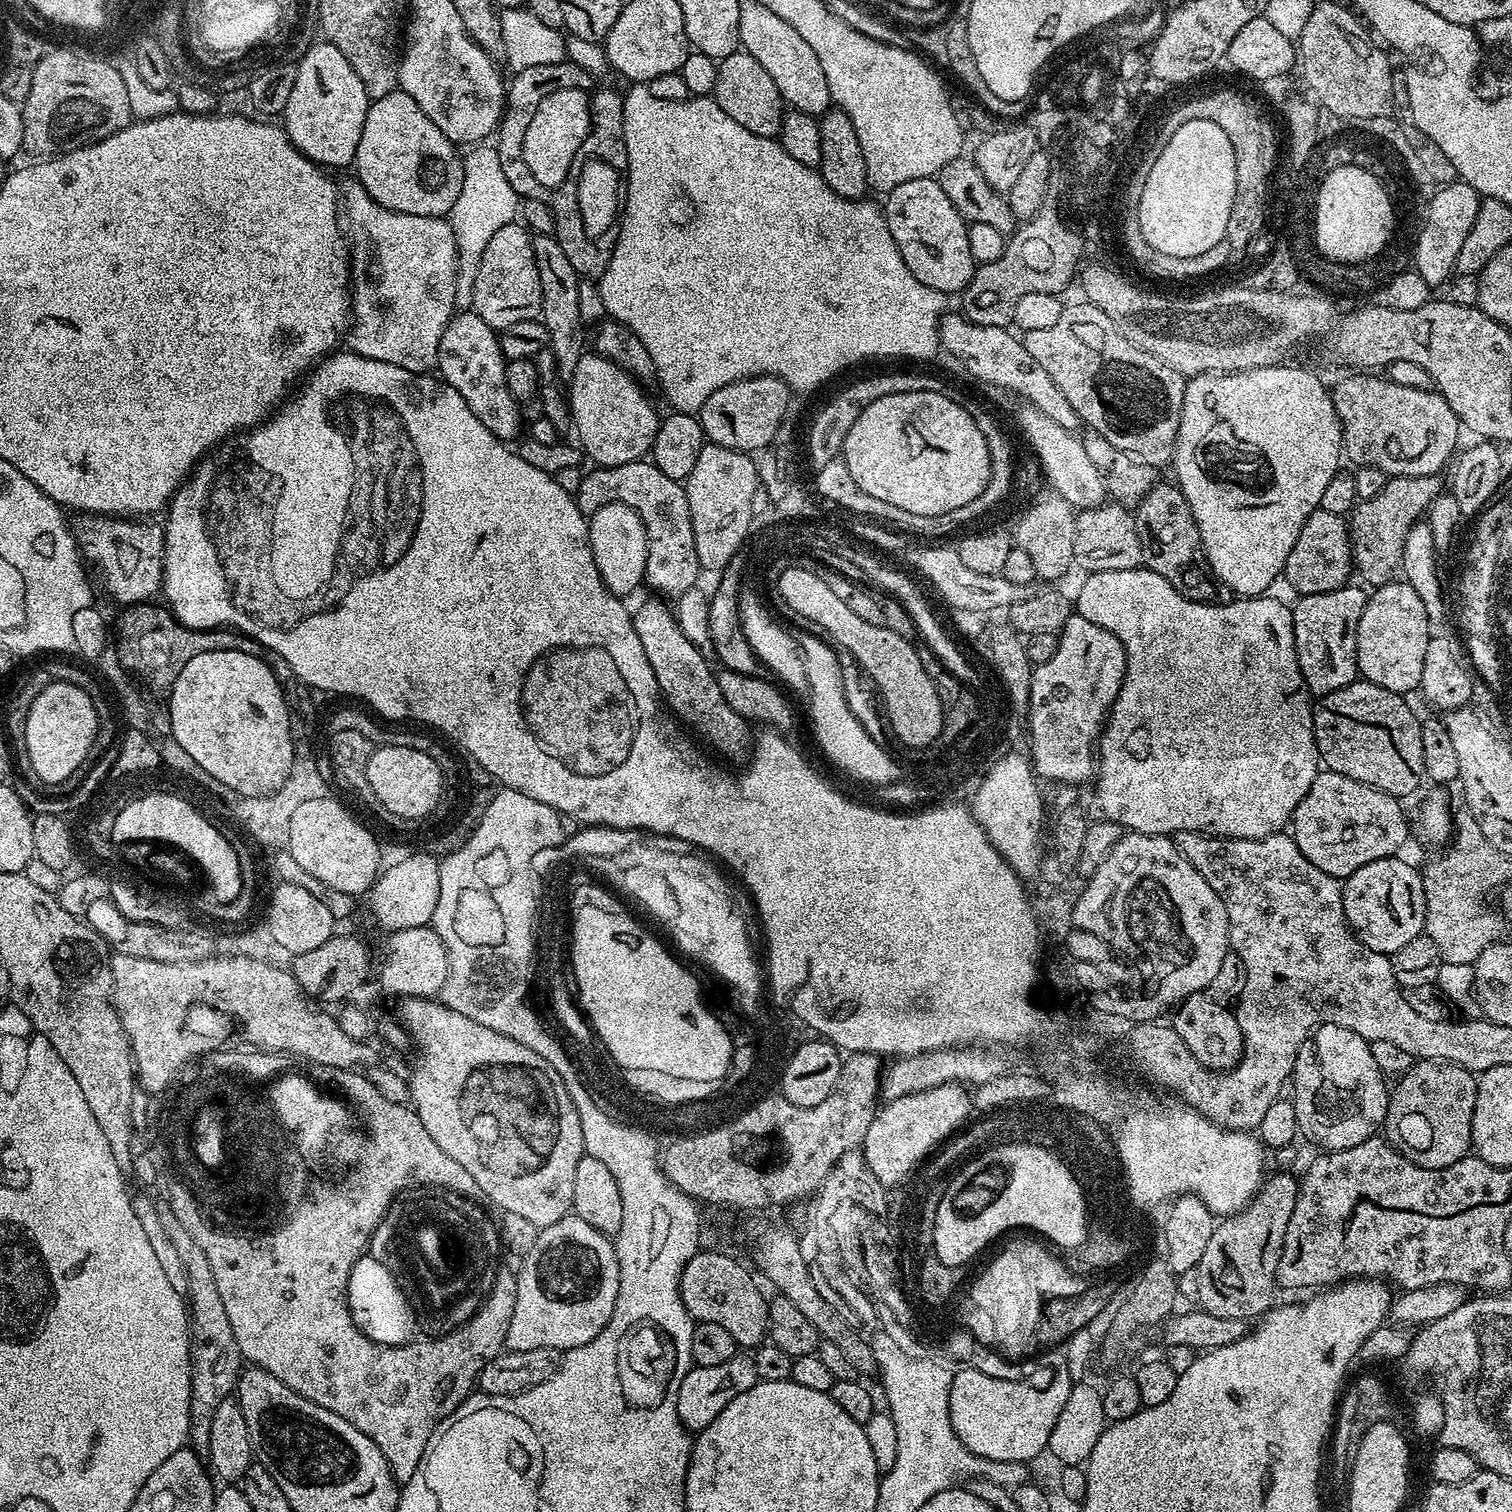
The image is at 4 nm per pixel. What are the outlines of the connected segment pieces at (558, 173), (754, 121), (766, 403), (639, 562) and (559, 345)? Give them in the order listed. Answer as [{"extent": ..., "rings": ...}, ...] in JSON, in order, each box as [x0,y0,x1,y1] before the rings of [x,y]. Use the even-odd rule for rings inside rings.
[{"extent":[522,88,592,187],"rings":[[[563,88],[547,95],[538,106],[522,142],[523,158],[534,178],[548,187],[561,187],[569,179],[576,154],[589,139],[592,124],[591,97],[585,89]]]},{"extent":[712,50,784,137],"rings":[[[737,50],[717,63],[716,72],[712,97],[718,106],[751,133],[760,137],[777,137],[783,120],[784,101],[773,78],[759,65],[758,60],[746,51]]]},{"extent":[698,376,788,454],"rings":[[[751,376],[730,382],[730,386],[722,386],[722,390],[714,390],[698,413],[705,441],[726,446],[726,450],[749,454],[756,454],[759,448],[767,449],[779,434],[780,423],[788,412],[788,396],[788,385],[783,384],[777,376]]]},{"extent":[587,504,648,598],"rings":[[[607,504],[590,513],[587,522],[590,550],[594,554],[594,566],[598,566],[598,574],[602,574],[602,582],[614,595],[628,598],[636,587],[641,587],[646,570],[648,539],[642,518],[638,518],[630,506]]]},{"extent":[532,235,585,381],"rings":[[[537,235],[532,241],[534,254],[538,262],[538,274],[542,282],[542,319],[548,331],[548,347],[552,349],[556,359],[556,373],[561,381],[571,381],[574,369],[577,368],[580,357],[585,355],[584,336],[580,333],[582,323],[578,312],[578,290],[582,277],[570,266],[570,261],[566,259],[566,254],[562,254],[562,246],[557,242],[555,235]]]}]

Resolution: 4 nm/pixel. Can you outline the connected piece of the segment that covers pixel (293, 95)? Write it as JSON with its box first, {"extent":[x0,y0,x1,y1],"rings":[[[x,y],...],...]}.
{"extent":[282,42,370,170],"rings":[[[327,42],[319,43],[306,49],[296,64],[294,90],[290,90],[290,102],[282,113],[282,127],[302,155],[333,170],[347,164],[349,167],[355,161],[370,101],[362,78],[354,74],[354,66],[346,62],[342,50]]]}

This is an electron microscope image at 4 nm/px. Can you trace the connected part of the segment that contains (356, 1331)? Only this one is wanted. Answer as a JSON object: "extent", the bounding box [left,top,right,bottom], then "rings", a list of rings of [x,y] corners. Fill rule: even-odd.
{"extent":[166,1076,518,1485],"rings":[[[282,1076],[272,1080],[276,1086],[276,1108],[279,1108],[281,1116],[284,1117],[287,1125],[294,1130],[296,1135],[296,1160],[299,1168],[299,1170],[292,1171],[290,1178],[286,1181],[286,1187],[284,1187],[288,1220],[285,1228],[275,1232],[274,1236],[260,1237],[260,1240],[256,1241],[241,1241],[237,1237],[221,1236],[220,1233],[202,1230],[201,1218],[196,1215],[196,1206],[192,1199],[189,1199],[188,1192],[184,1189],[175,1187],[172,1195],[166,1198],[166,1203],[174,1210],[174,1218],[178,1218],[178,1222],[182,1222],[182,1226],[187,1232],[194,1234],[194,1242],[198,1242],[198,1246],[202,1246],[202,1250],[210,1262],[214,1282],[218,1285],[218,1298],[222,1298],[222,1306],[226,1306],[226,1318],[230,1318],[230,1330],[234,1330],[234,1342],[238,1342],[241,1357],[251,1367],[266,1370],[270,1374],[274,1374],[274,1378],[278,1378],[278,1382],[286,1382],[286,1386],[290,1386],[290,1390],[294,1390],[302,1398],[306,1398],[318,1406],[326,1406],[326,1410],[338,1414],[338,1418],[346,1418],[346,1422],[350,1422],[350,1426],[362,1430],[362,1434],[366,1434],[366,1438],[370,1438],[376,1443],[378,1450],[382,1450],[382,1454],[392,1471],[392,1477],[401,1485],[405,1485],[410,1482],[410,1478],[414,1478],[414,1470],[418,1470],[418,1462],[422,1462],[422,1454],[426,1450],[426,1442],[430,1438],[430,1434],[467,1396],[473,1395],[474,1389],[477,1387],[477,1376],[483,1367],[495,1356],[505,1351],[506,1334],[510,1330],[510,1321],[514,1314],[514,1301],[518,1298],[516,1273],[511,1272],[508,1268],[501,1267],[493,1280],[492,1288],[484,1297],[484,1300],[481,1301],[476,1312],[463,1325],[450,1332],[445,1332],[443,1336],[421,1338],[422,1340],[416,1338],[411,1342],[398,1345],[379,1344],[367,1337],[355,1324],[348,1307],[348,1279],[351,1276],[351,1268],[361,1256],[369,1251],[369,1244],[376,1228],[385,1223],[385,1217],[390,1212],[388,1207],[391,1206],[392,1199],[399,1192],[406,1191],[407,1188],[444,1189],[456,1192],[475,1202],[481,1199],[482,1193],[478,1182],[474,1182],[474,1177],[454,1158],[450,1158],[450,1154],[446,1154],[446,1150],[442,1150],[442,1146],[438,1146],[438,1142],[434,1142],[434,1138],[430,1138],[430,1133],[426,1131],[426,1126],[422,1126],[422,1118],[418,1118],[415,1108],[408,1104],[390,1102],[390,1098],[382,1098],[382,1094],[367,1078],[360,1078],[352,1084],[352,1104],[356,1107],[355,1112],[354,1109],[347,1108],[342,1101],[335,1100],[334,1097],[327,1096],[324,1092],[319,1092],[304,1076]],[[356,1116],[364,1123],[364,1132],[356,1125]]]}

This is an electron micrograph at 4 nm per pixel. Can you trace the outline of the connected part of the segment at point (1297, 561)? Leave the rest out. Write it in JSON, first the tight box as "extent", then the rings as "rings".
{"extent":[1283,508,1353,596],"rings":[[[1317,508],[1306,518],[1302,526],[1302,534],[1298,534],[1298,542],[1294,542],[1294,550],[1290,550],[1290,558],[1284,563],[1283,579],[1288,579],[1290,587],[1300,596],[1322,594],[1330,590],[1338,590],[1349,583],[1348,575],[1353,575],[1352,544],[1348,540],[1348,521],[1338,514],[1330,514],[1330,510]]]}

